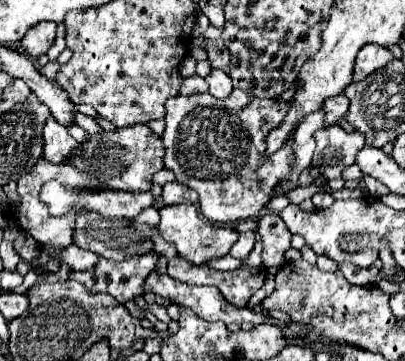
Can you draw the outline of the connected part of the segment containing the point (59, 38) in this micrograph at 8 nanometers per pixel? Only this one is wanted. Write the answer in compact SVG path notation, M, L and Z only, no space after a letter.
M60 23L60 25L58 25L58 35L56 35L56 41L54 41L54 45L48 49L49 60L56 61L56 57L58 57L64 49L66 49L66 43L64 43L64 25Z

